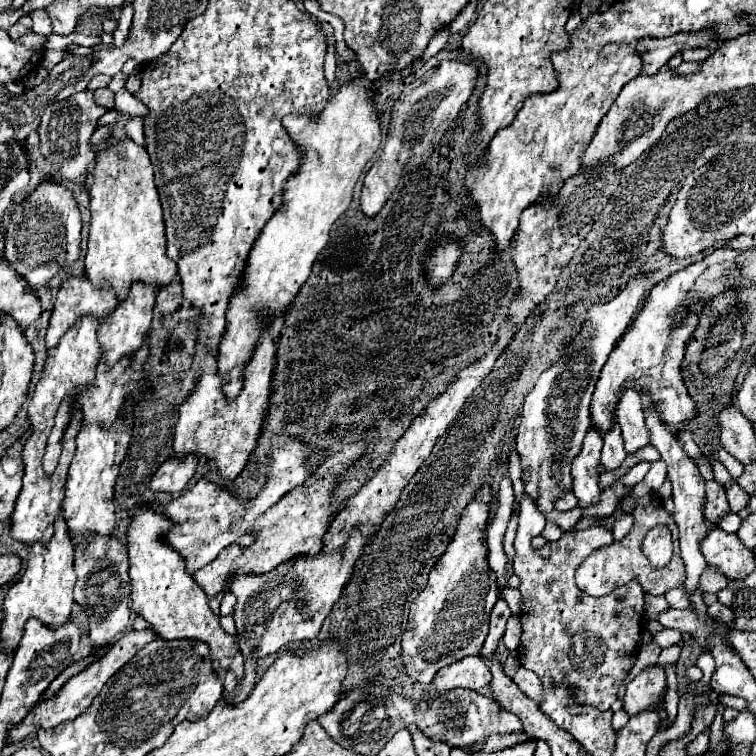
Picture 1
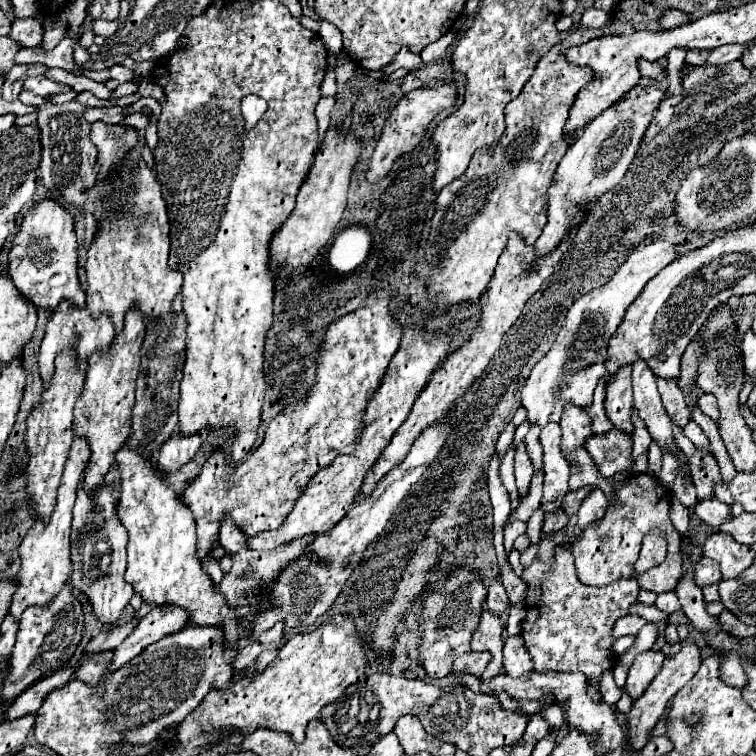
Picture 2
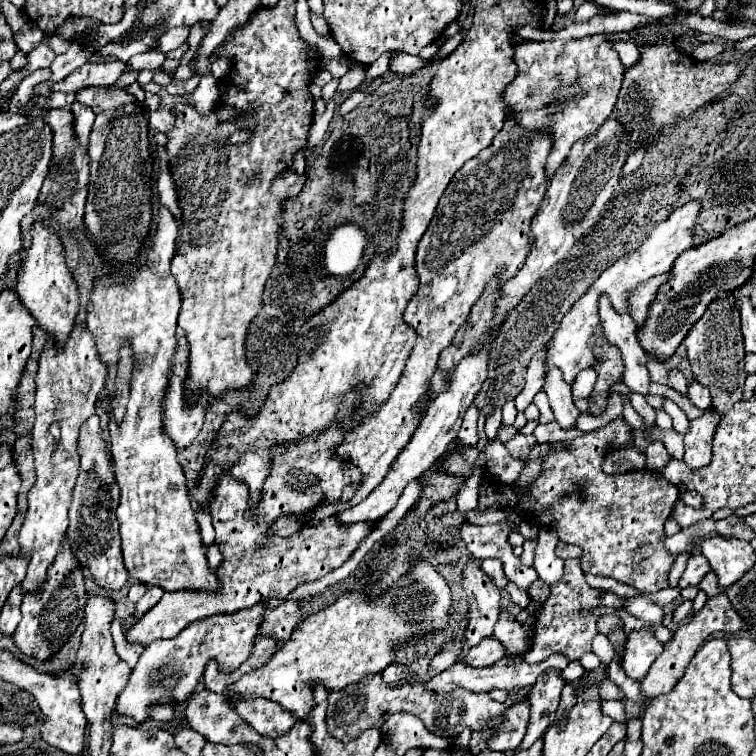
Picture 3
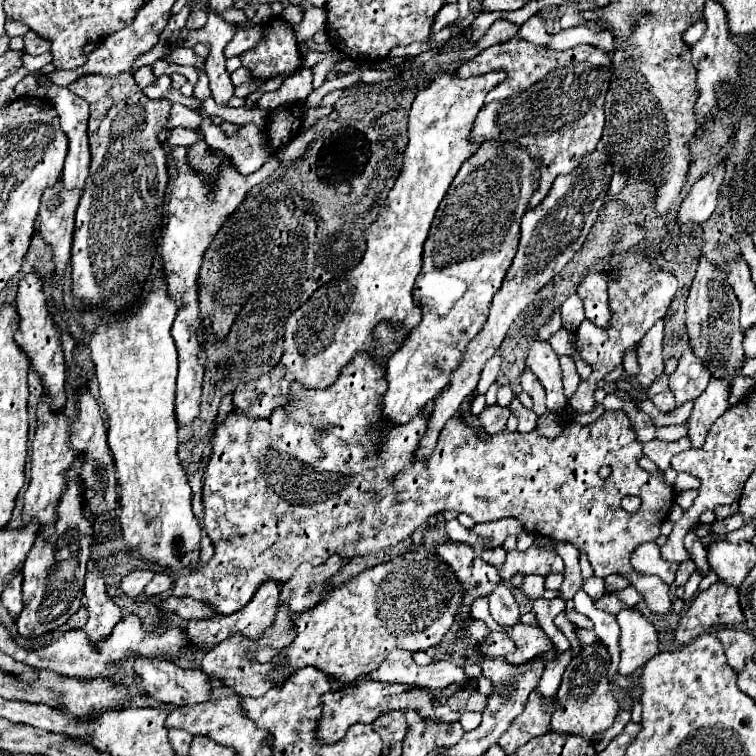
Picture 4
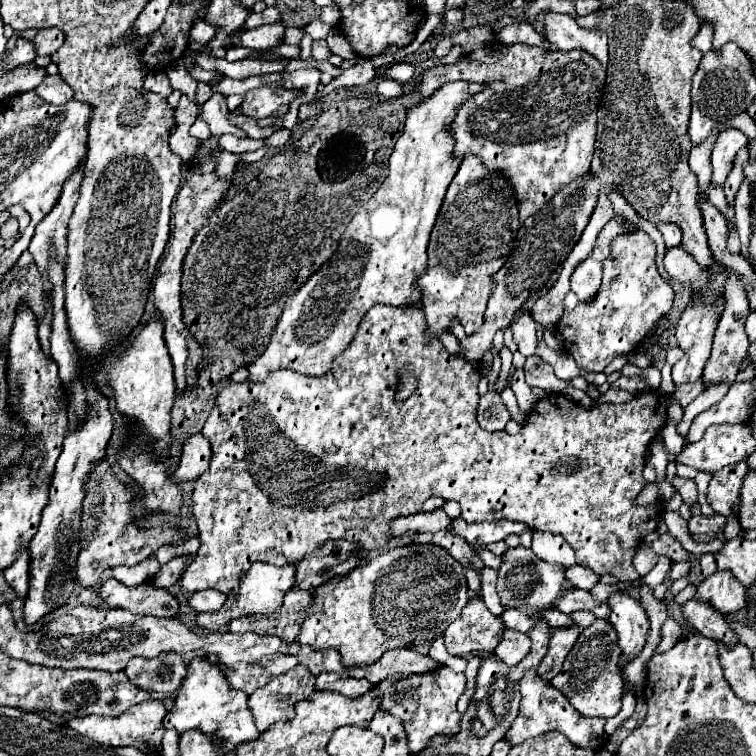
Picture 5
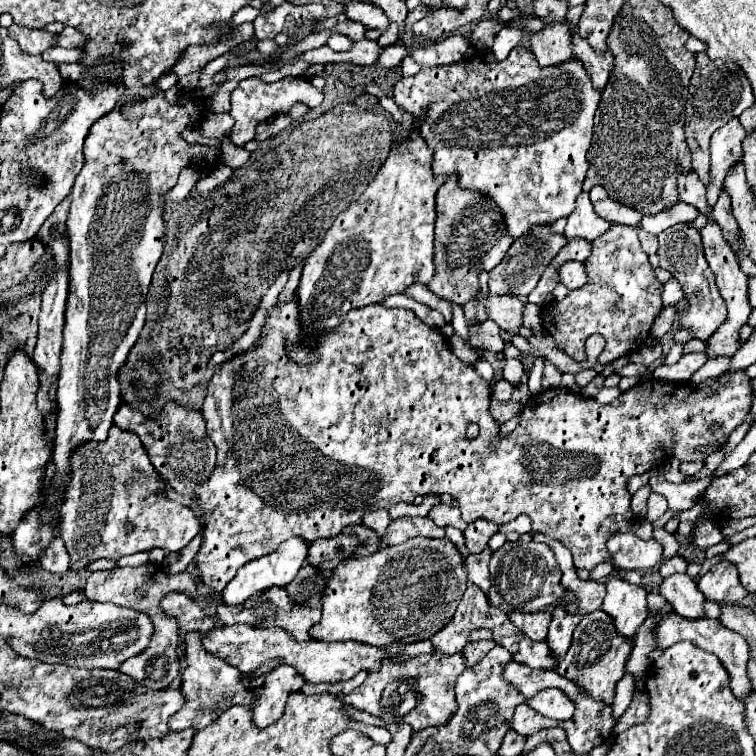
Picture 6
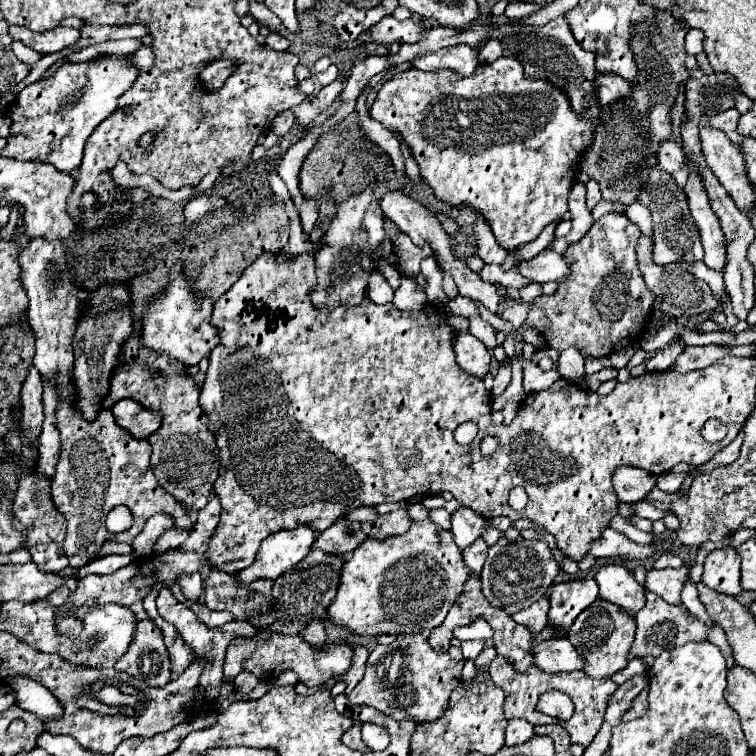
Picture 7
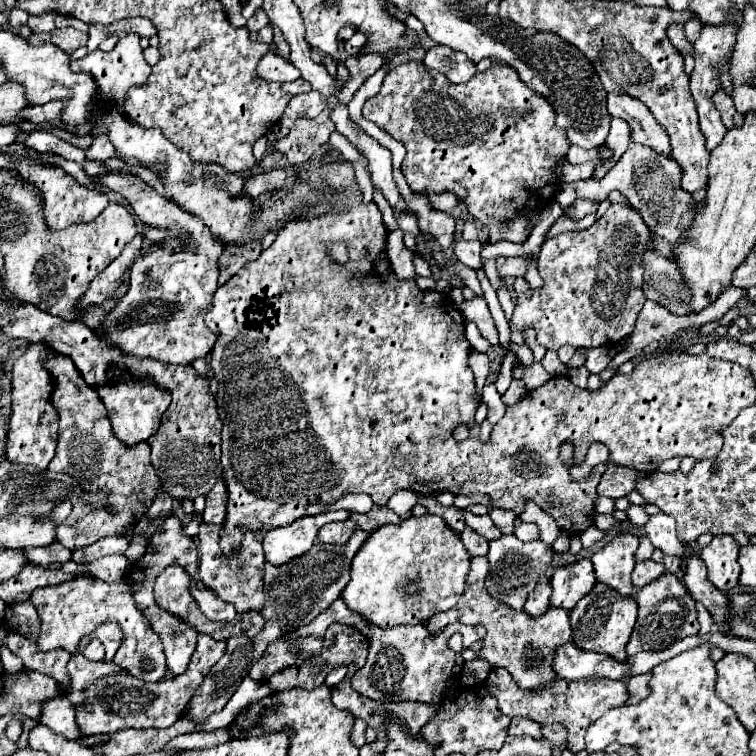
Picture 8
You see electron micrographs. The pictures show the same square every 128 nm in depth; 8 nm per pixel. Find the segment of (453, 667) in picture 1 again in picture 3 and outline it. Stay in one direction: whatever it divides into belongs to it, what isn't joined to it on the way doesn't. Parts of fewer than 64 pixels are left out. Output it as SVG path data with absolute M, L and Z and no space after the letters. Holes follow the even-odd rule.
M494 636L484 638L478 646L472 646L464 658L466 664L474 666L474 668L486 668L492 666L496 660L506 656L506 648L502 642L498 642Z

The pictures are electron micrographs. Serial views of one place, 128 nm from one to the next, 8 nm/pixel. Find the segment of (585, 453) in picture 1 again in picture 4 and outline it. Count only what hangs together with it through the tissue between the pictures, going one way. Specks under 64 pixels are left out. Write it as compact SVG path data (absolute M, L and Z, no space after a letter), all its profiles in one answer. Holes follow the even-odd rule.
M532 336L526 364L546 388L548 410L562 412L566 408L566 396L562 392L562 374L558 366L558 354L550 348L548 342Z

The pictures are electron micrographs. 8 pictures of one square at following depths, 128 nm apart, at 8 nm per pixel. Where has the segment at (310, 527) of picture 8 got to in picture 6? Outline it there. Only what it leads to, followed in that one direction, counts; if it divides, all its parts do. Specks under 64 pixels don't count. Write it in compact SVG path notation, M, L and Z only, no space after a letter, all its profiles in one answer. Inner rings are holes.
M378 508L378 510L368 510L368 512L364 514L364 518L362 518L362 522L364 522L368 528L372 528L378 536L384 534L388 520L390 520L388 510L380 510L380 508ZM296 536L284 540L274 552L258 558L256 562L248 562L246 566L242 566L238 570L236 578L232 578L232 582L228 582L228 586L222 590L222 600L228 606L236 606L236 604L242 604L246 598L250 598L252 594L256 594L260 590L266 590L266 588L272 588L272 586L286 586L288 582L294 580L296 572L306 562L306 556L308 556L306 540L296 538Z

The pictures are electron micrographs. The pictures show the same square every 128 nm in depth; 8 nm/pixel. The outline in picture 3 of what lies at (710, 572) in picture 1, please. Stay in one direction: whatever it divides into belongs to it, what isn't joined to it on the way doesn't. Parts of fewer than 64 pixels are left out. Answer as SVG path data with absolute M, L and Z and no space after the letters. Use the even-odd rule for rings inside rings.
M696 554L688 560L688 566L680 578L680 588L688 588L688 586L698 586L698 582L702 580L702 576L710 570L708 560L702 554Z

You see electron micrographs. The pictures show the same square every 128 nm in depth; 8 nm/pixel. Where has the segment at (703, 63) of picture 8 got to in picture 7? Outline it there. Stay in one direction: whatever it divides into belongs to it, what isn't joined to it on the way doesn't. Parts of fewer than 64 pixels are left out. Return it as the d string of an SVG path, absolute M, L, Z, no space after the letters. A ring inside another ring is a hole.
M700 116L700 140L702 154L708 168L718 176L722 186L734 198L738 210L750 212L754 204L752 186L744 178L744 158L734 142L722 132L712 128L708 116Z

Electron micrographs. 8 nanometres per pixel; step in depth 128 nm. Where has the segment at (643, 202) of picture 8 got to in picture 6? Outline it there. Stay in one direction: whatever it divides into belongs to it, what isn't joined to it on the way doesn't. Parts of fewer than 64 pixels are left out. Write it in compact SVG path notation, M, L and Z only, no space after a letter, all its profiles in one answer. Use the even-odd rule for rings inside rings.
M684 222L684 224L676 224L676 226L670 226L668 230L660 232L658 242L660 242L660 246L658 246L660 268L670 270L674 274L674 278L682 284L682 288L692 294L690 304L680 320L680 328L688 328L694 332L696 338L708 340L718 330L720 322L724 322L726 306L724 306L724 300L720 298L716 282L712 278L712 270L708 268L708 262L704 258L700 232L694 226Z

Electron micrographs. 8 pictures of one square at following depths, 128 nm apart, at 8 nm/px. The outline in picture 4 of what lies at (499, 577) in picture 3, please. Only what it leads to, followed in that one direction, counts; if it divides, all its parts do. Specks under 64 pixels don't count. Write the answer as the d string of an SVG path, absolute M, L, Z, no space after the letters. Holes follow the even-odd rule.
M496 546L496 548L490 548L490 550L482 550L480 552L480 558L484 558L484 562L500 568L504 564L504 558L506 558L506 552L502 546Z

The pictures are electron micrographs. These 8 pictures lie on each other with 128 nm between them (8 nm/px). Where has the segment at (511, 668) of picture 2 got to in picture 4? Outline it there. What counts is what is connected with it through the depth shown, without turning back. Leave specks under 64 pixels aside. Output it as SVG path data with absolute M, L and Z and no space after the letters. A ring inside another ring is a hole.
M504 582L496 584L496 588L490 592L488 600L490 600L490 614L498 624L514 626L520 622L518 602Z

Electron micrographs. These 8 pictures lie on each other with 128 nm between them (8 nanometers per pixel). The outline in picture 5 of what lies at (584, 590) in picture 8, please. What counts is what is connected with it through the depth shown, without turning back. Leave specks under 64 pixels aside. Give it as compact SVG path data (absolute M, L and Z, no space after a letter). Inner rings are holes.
M576 624L566 626L566 628L552 630L550 644L548 644L548 652L546 652L546 656L542 658L542 662L538 666L538 674L542 678L552 680L554 674L560 672L560 666L562 666L564 658L568 656L568 652L572 650L578 634L580 634L580 628Z

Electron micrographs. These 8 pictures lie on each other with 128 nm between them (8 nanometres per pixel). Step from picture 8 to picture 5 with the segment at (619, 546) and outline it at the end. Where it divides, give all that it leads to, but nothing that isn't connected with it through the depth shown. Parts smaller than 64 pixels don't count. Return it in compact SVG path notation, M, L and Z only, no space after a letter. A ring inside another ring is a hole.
M618 590L608 598L610 604L610 624L616 628L618 632L618 644L622 648L624 658L632 658L636 656L644 642L646 642L646 634L648 634L648 616L646 610L640 606L638 600L634 600L632 596L628 596L626 592Z

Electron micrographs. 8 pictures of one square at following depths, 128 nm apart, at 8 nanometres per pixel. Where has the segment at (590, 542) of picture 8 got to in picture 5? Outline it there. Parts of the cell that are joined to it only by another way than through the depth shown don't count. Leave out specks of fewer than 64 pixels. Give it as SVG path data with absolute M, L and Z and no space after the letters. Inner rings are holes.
M662 534L658 540L654 540L650 544L650 548L660 556L668 556L672 562L680 562L680 560L690 558L690 554L680 546L680 542L674 540L670 534Z

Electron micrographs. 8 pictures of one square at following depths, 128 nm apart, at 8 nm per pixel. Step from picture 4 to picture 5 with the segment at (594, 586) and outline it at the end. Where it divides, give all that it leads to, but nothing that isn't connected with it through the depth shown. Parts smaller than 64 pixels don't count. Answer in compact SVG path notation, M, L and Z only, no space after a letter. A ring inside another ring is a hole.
M570 566L566 568L566 578L576 586L576 588L582 588L582 590L590 590L596 582L598 582L598 576L588 570L588 568L582 568L582 566Z

